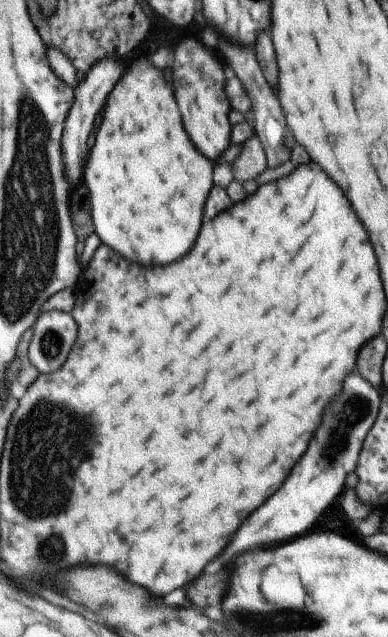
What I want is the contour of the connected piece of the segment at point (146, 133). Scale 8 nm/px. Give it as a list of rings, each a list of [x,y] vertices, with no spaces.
[[[136,60],[114,86],[102,112],[102,128],[97,132],[95,145],[89,150],[82,182],[88,186],[91,213],[100,240],[112,250],[120,252],[126,260],[138,264],[170,264],[190,250],[194,244],[202,218],[204,202],[214,186],[212,170],[214,162],[202,156],[192,144],[182,126],[182,118],[162,72],[150,64],[150,60]]]

